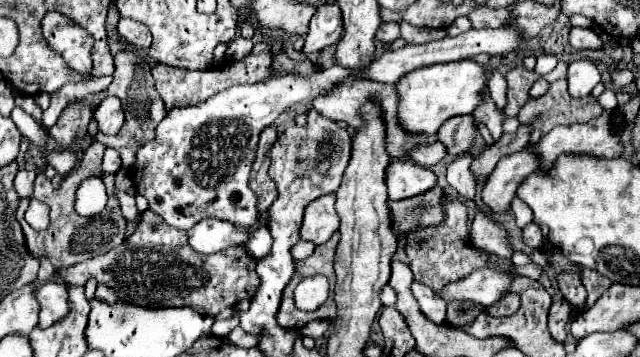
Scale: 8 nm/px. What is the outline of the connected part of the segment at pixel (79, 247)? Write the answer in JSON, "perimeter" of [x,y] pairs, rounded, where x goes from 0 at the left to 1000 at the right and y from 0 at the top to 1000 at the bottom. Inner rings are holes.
{"perimeter":[[[144,398],[141,415],[131,426],[131,443],[128,454],[109,482],[106,499],[100,499],[97,521],[88,532],[81,521],[81,510],[69,493],[69,487],[59,487],[56,493],[56,515],[53,515],[53,538],[50,538],[50,555],[56,560],[66,560],[78,577],[78,633],[66,650],[53,644],[41,616],[38,616],[38,594],[47,571],[47,555],[34,555],[31,560],[31,577],[28,577],[28,622],[34,627],[34,644],[38,644],[38,667],[41,667],[41,695],[47,695],[50,717],[53,723],[63,723],[63,717],[75,717],[84,756],[94,756],[94,751],[109,751],[122,734],[131,734],[131,728],[141,728],[141,723],[150,723],[150,717],[159,717],[163,706],[188,689],[194,678],[194,661],[197,661],[197,616],[188,594],[188,571],[178,549],[178,493],[175,487],[166,487],[159,482],[159,437],[163,437],[163,420],[166,409],[159,409],[156,398]],[[144,493],[153,493],[166,510],[166,538],[169,538],[169,571],[166,583],[153,599],[153,605],[141,605],[141,611],[131,611],[131,605],[122,605],[122,594],[116,588],[116,549],[119,549],[119,532],[122,521],[134,504],[134,499],[144,499]]]}

